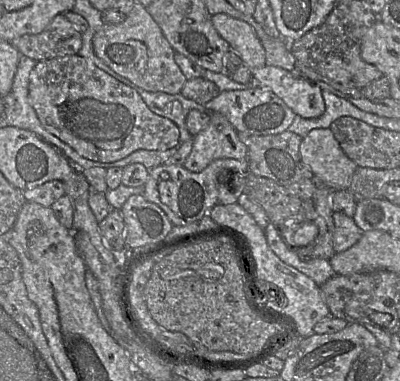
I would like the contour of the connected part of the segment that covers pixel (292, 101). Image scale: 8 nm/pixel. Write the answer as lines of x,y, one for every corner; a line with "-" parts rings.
265,65
253,69
256,85
270,89
296,115
302,118
318,118
325,112
322,90
314,83
279,67

